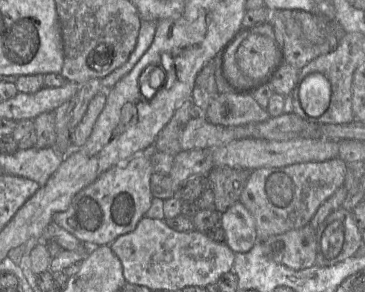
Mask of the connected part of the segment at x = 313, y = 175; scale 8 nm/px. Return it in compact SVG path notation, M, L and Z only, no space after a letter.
M339 157L323 162L296 163L285 167L263 167L251 171L240 202L255 219L258 241L301 228L310 223L320 205L344 185L347 163Z

